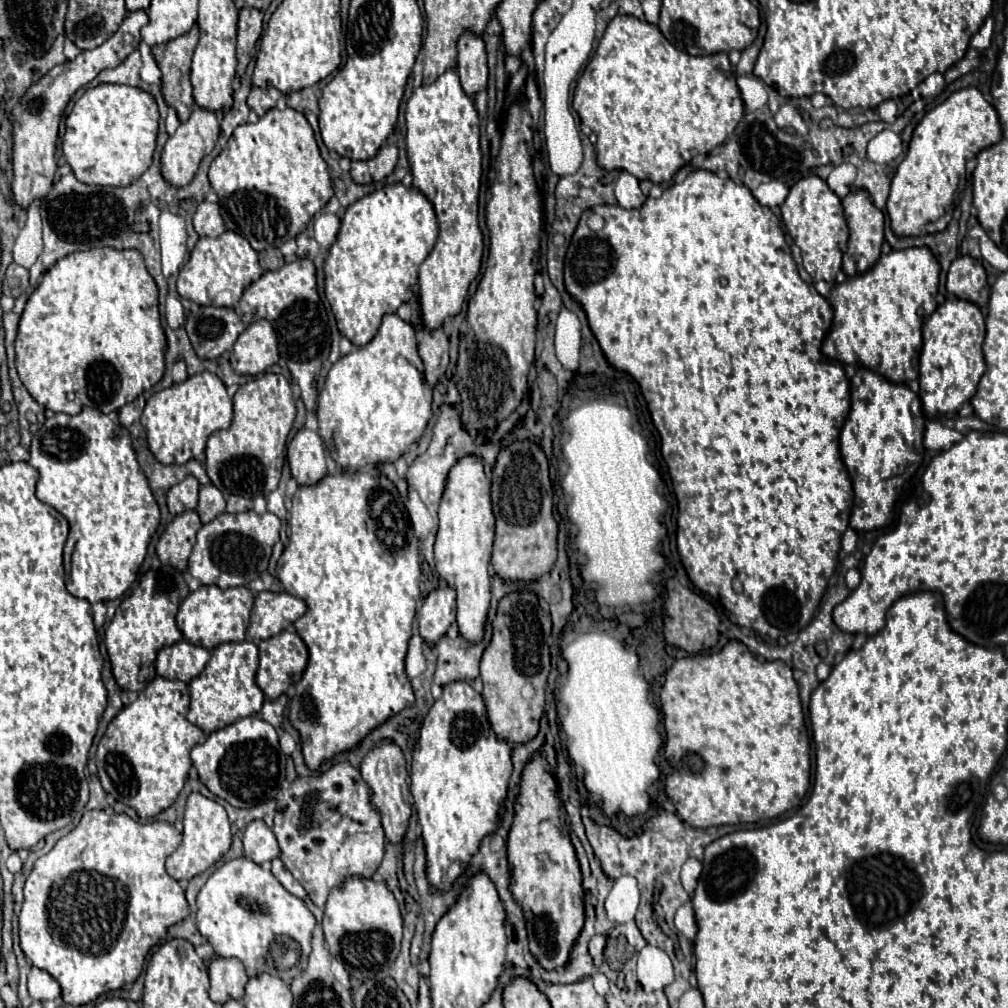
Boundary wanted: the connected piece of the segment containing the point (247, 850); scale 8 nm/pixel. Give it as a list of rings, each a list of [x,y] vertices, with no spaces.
[[[260,819],[248,823],[244,831],[244,857],[252,859],[258,865],[268,865],[278,855],[280,847],[272,829]]]

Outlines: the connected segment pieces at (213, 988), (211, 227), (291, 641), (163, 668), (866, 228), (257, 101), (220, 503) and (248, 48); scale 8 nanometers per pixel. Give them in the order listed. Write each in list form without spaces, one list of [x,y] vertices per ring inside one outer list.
[[[214,957],[208,965],[210,973],[210,999],[218,1005],[226,1003],[228,999],[242,999],[244,987],[248,983],[248,975],[244,965],[230,957]]]
[[[202,201],[194,213],[194,229],[200,237],[208,235],[208,237],[218,237],[226,231],[224,221],[220,217],[220,207],[218,203],[210,203],[210,201]]]
[[[290,631],[264,639],[258,647],[260,667],[256,673],[256,683],[266,699],[276,699],[290,685],[300,681],[308,663],[308,647],[296,633]]]
[[[188,641],[174,643],[170,647],[162,647],[156,657],[156,673],[166,679],[180,679],[188,683],[192,677],[196,677],[204,665],[208,663],[210,651],[192,645]]]
[[[852,189],[844,199],[844,217],[850,229],[850,239],[848,239],[848,251],[844,253],[842,269],[848,277],[862,273],[870,269],[876,263],[876,257],[880,257],[880,247],[884,241],[884,215],[880,209],[876,209],[864,189]]]
[[[254,87],[248,95],[248,107],[252,111],[258,113],[258,117],[262,117],[268,109],[272,109],[276,105],[276,99],[266,91],[266,89],[260,89],[260,87]]]
[[[200,485],[200,499],[198,499],[198,515],[202,523],[210,523],[216,515],[224,513],[226,501],[224,495],[214,485]]]
[[[244,7],[240,11],[238,21],[238,43],[236,43],[236,55],[238,55],[238,75],[244,75],[246,65],[256,49],[256,41],[262,35],[262,11],[260,9],[248,9]]]

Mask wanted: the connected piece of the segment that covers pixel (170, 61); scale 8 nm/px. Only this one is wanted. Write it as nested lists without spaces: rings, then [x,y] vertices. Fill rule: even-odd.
[[[194,25],[188,33],[154,45],[152,53],[156,63],[162,69],[162,93],[168,105],[174,105],[180,121],[190,117],[190,109],[194,107],[192,85],[190,85],[190,63],[194,49],[198,45],[198,25]]]

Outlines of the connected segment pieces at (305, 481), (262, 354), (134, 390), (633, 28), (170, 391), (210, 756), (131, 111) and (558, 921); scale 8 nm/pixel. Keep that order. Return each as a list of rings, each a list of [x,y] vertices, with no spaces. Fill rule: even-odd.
[[[302,427],[288,443],[288,463],[298,485],[314,485],[326,475],[324,441],[316,431]]]
[[[264,319],[254,321],[234,343],[236,367],[240,375],[256,375],[278,363],[278,343],[272,325]]]
[[[86,249],[86,251],[76,251],[70,253],[68,257],[56,261],[56,265],[52,265],[40,285],[30,293],[28,303],[22,311],[20,323],[18,323],[18,335],[16,335],[16,369],[20,375],[20,381],[24,383],[24,387],[28,389],[28,393],[32,393],[32,397],[44,405],[46,409],[52,409],[54,413],[68,413],[68,415],[76,415],[80,413],[82,407],[94,407],[100,409],[102,413],[110,413],[110,411],[118,411],[122,405],[132,403],[142,391],[150,389],[152,385],[156,385],[162,375],[164,375],[164,353],[166,353],[166,335],[160,323],[160,311],[158,311],[158,287],[156,281],[150,277],[142,255],[136,249]]]
[[[616,15],[598,43],[596,53],[588,61],[576,83],[572,107],[580,121],[588,125],[596,139],[596,159],[606,171],[624,169],[638,179],[664,183],[684,167],[692,157],[710,153],[722,145],[744,117],[744,103],[728,53],[692,57],[678,51],[656,25],[640,21],[632,15]]]
[[[210,371],[196,373],[182,383],[174,383],[168,389],[154,393],[144,407],[142,425],[148,435],[148,447],[152,455],[164,463],[186,463],[204,453],[206,441],[214,431],[228,429],[232,423],[232,397],[226,393],[226,385]]]
[[[244,717],[232,725],[218,729],[204,743],[192,747],[192,763],[198,769],[200,781],[218,797],[234,807],[254,807],[274,799],[286,781],[286,755],[278,745],[278,735],[268,721],[260,717]]]
[[[100,83],[84,91],[66,117],[64,157],[78,181],[88,185],[128,187],[152,163],[158,135],[156,99],[138,87]]]
[[[536,755],[522,773],[520,795],[514,805],[514,825],[508,835],[508,863],[514,881],[510,883],[510,893],[522,907],[530,953],[546,971],[568,965],[572,947],[584,927],[582,871],[564,827],[556,789],[556,779],[550,773],[544,755]]]

